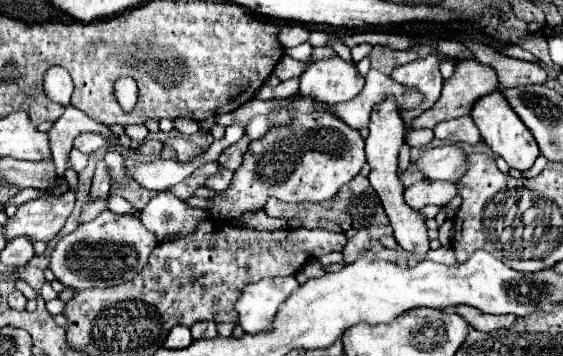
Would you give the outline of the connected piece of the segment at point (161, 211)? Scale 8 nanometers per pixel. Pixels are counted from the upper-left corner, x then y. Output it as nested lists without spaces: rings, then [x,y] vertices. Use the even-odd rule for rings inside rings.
[[[164,191],[150,199],[150,203],[142,209],[140,219],[144,227],[158,237],[158,241],[168,241],[192,233],[206,217],[206,211],[188,207],[182,199]]]

